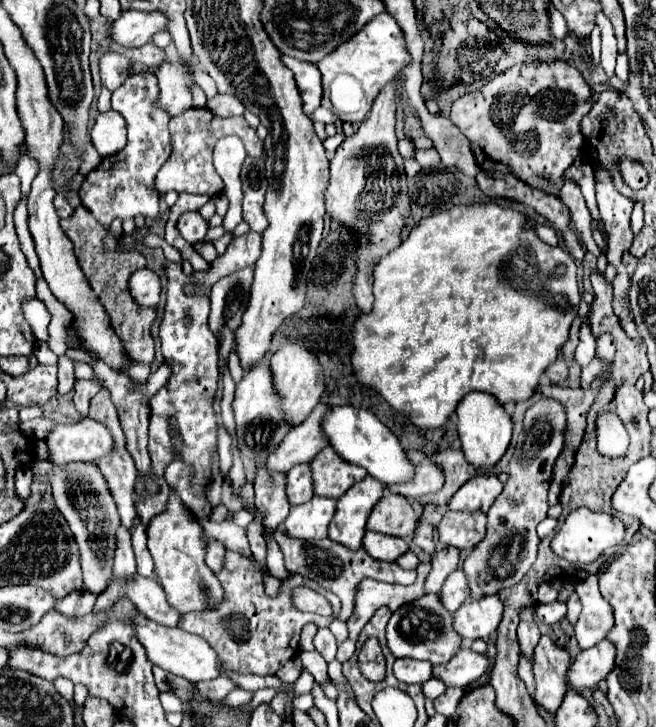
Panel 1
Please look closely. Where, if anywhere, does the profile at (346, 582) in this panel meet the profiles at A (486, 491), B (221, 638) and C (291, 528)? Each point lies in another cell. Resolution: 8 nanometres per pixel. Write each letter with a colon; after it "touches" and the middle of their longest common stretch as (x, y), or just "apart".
A: apart
B: touches (322, 587)
C: touches (299, 537)

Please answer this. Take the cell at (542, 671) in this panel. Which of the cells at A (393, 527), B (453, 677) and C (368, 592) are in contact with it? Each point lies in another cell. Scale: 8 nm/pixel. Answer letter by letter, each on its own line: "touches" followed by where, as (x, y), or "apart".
A: apart
B: apart
C: apart

